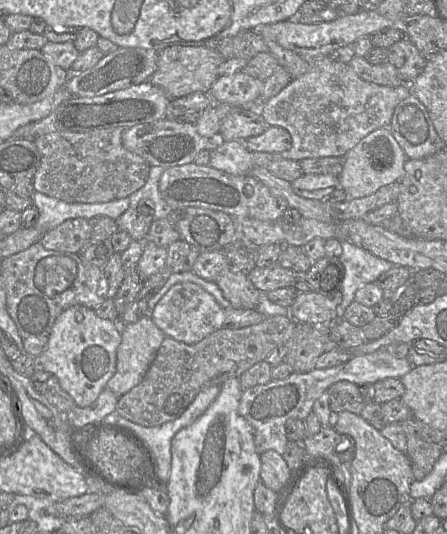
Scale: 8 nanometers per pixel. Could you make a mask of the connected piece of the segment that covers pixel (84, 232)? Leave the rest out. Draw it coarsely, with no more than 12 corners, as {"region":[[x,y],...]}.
{"region":[[68,219],[40,239],[47,250],[78,253],[90,240],[89,219]]}

